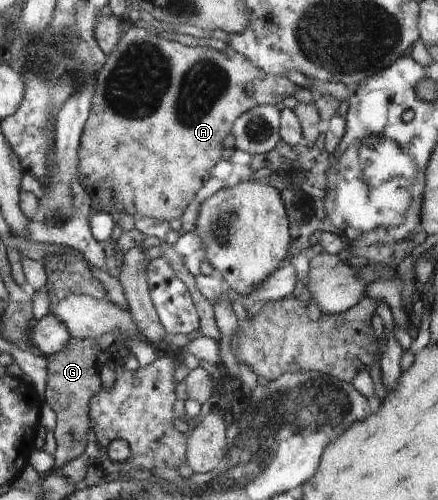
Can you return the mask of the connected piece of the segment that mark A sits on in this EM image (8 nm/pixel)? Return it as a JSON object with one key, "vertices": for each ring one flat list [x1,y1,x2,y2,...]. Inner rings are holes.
{"vertices":[[131,28,124,33,124,40,120,39,119,46,112,53,107,53,107,62,104,67,95,75,94,93,92,93,92,107,90,107,90,115,84,125,81,141,78,149,78,181,82,188,90,197,93,212,110,213,116,221,122,213,124,215,132,215,136,220,138,218,149,217,150,219,166,220,171,222,179,219,186,207,190,205,190,201,196,197,196,193,206,185,210,179,210,169,216,165,216,161,222,157,222,149,224,147,224,139,228,137,232,125,239,120,240,115,247,114,248,110,253,110,263,104,276,106,282,103,287,97,294,96,300,88,308,89,310,93,317,92,326,97,334,97,340,103,349,100,352,93,346,88,346,84,334,81,327,83,324,80,315,80,314,77,308,79,305,85,298,86,284,75,268,75,262,68,256,67,247,56,234,51,227,44,226,49,218,50,212,47,198,45,198,47,186,47,177,41,168,41,163,37,159,37,152,28]]}

